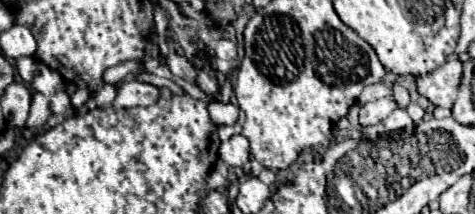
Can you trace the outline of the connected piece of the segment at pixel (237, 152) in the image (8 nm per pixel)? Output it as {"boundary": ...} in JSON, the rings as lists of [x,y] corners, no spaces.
{"boundary":[[[232,136],[230,142],[224,142],[218,152],[220,160],[224,160],[232,168],[238,168],[250,160],[250,146],[248,140],[242,136]]]}

